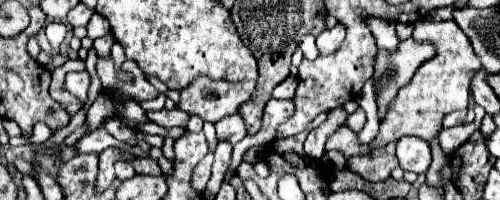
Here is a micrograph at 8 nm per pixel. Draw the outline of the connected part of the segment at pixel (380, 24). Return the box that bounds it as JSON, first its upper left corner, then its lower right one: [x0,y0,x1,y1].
[368,19,400,51]

